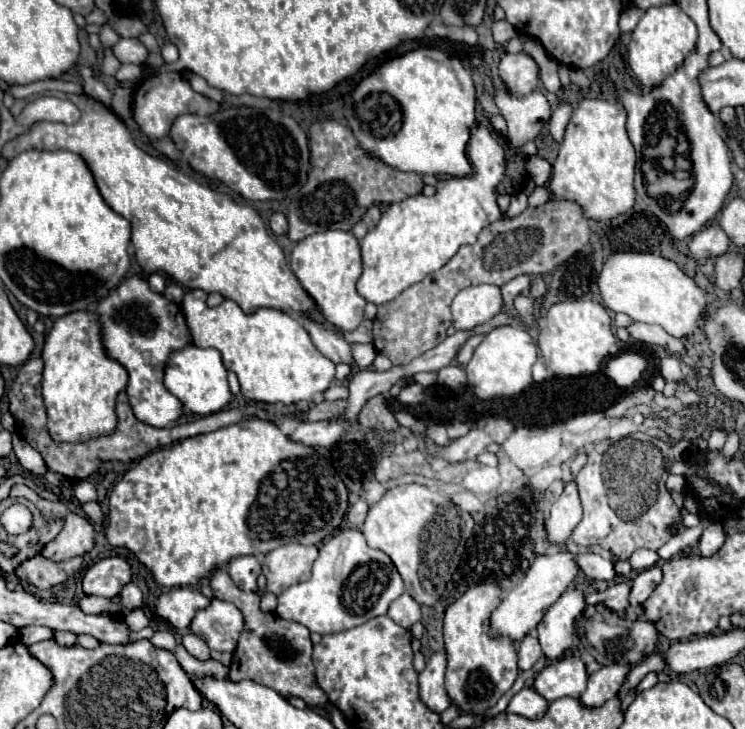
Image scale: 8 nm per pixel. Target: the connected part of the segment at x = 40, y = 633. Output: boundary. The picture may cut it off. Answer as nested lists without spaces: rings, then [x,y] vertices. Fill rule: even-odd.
[[[25,626],[19,634],[21,634],[21,644],[31,646],[31,644],[35,644],[35,642],[53,638],[55,630],[49,630],[49,628],[45,628],[45,626]]]

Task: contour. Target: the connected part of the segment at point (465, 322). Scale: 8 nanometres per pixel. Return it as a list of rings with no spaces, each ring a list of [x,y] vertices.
[[[479,284],[463,288],[451,304],[453,328],[455,330],[473,330],[479,324],[489,322],[503,308],[503,298],[499,286]]]

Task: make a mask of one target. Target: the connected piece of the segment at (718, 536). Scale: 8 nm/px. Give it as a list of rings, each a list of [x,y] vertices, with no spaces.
[[[713,522],[709,528],[705,528],[705,532],[699,540],[699,552],[701,552],[701,556],[713,556],[723,544],[725,544],[723,526],[721,526],[721,522]]]

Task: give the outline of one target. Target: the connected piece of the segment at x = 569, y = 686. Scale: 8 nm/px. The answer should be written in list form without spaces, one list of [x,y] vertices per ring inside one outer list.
[[[561,658],[543,668],[533,680],[533,690],[553,702],[563,696],[579,698],[587,686],[587,672],[581,658]]]

